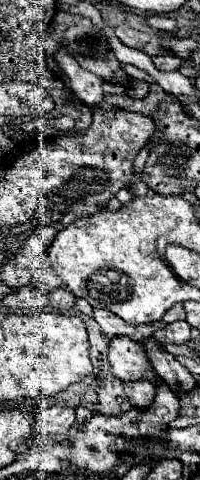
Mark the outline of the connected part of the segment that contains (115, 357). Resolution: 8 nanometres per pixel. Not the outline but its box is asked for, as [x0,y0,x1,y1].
[109,337,157,383]

